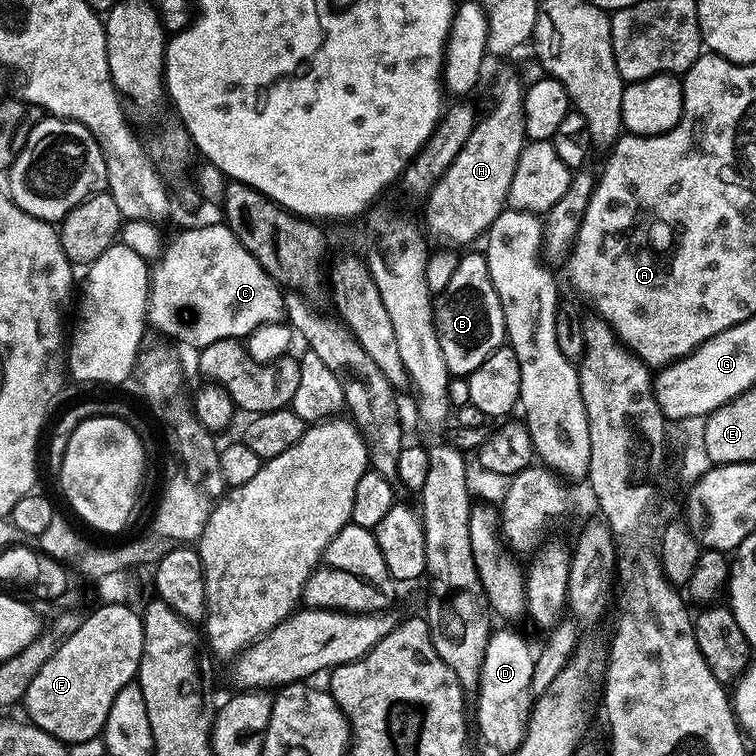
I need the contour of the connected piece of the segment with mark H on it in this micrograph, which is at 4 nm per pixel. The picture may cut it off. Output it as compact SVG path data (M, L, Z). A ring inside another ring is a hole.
M500 72L493 78L492 105L488 113L477 119L470 138L466 138L466 146L458 150L454 162L450 162L450 170L442 174L427 198L424 220L431 239L433 236L444 244L468 244L479 236L481 239L494 218L505 211L514 169L526 143L524 89L519 78L508 72Z

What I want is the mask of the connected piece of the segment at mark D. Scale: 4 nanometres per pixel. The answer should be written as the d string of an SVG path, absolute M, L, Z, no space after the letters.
M504 628L489 635L480 666L480 687L475 693L474 724L480 727L481 738L504 754L512 753L519 746L528 729L528 714L534 703L530 692L534 664L534 648L532 650L518 633Z

